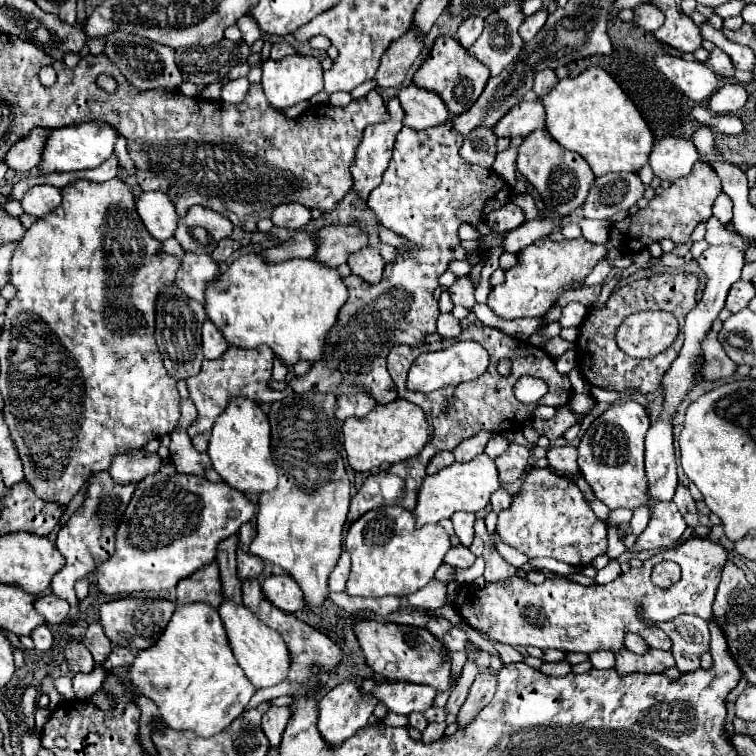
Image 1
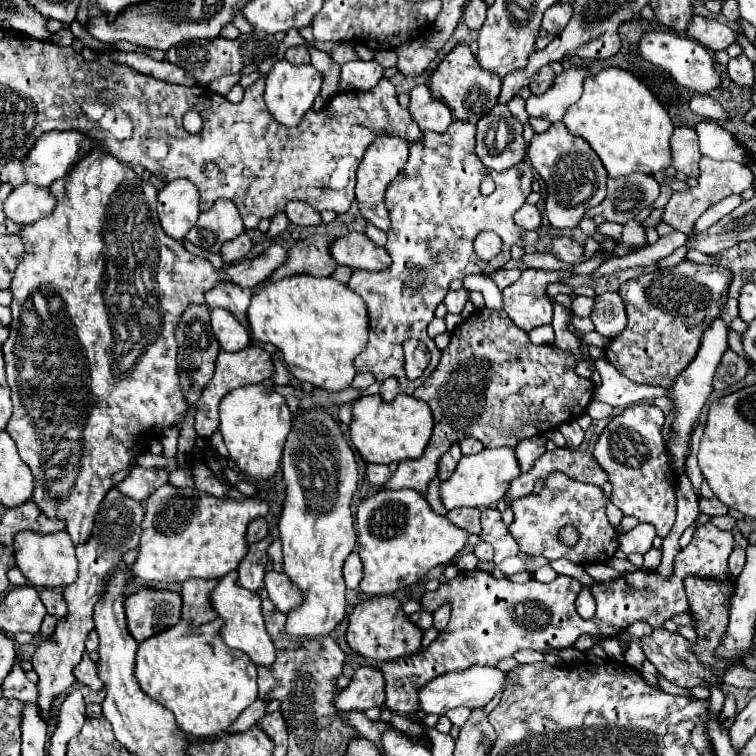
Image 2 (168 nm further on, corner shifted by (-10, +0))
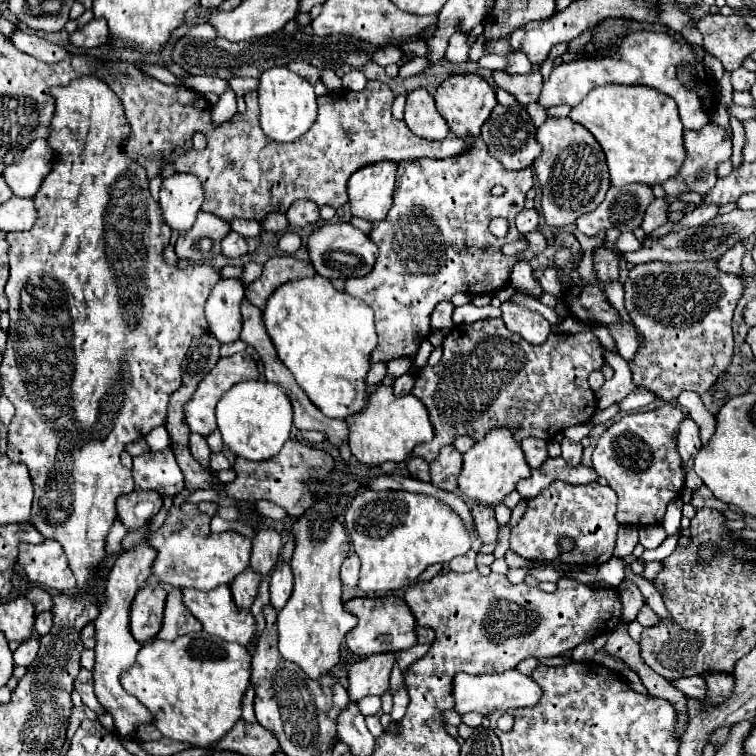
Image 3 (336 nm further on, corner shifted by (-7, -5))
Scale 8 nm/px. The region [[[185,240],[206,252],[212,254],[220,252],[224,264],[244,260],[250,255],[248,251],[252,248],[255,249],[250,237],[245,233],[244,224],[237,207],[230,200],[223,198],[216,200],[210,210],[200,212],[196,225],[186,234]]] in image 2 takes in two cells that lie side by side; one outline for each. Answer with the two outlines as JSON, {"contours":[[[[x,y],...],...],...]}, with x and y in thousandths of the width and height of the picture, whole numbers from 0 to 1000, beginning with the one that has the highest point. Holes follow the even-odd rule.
{"contours":[[[[291,262],[278,278],[265,280],[259,298],[246,310],[245,317],[284,336],[292,332],[298,319],[311,316],[323,307],[313,274],[304,265]]],[[[323,307],[311,316],[298,319],[292,327],[291,336],[294,336],[296,349],[304,349],[327,341],[331,337],[328,332],[333,328],[337,329],[337,325],[331,313]]]]}

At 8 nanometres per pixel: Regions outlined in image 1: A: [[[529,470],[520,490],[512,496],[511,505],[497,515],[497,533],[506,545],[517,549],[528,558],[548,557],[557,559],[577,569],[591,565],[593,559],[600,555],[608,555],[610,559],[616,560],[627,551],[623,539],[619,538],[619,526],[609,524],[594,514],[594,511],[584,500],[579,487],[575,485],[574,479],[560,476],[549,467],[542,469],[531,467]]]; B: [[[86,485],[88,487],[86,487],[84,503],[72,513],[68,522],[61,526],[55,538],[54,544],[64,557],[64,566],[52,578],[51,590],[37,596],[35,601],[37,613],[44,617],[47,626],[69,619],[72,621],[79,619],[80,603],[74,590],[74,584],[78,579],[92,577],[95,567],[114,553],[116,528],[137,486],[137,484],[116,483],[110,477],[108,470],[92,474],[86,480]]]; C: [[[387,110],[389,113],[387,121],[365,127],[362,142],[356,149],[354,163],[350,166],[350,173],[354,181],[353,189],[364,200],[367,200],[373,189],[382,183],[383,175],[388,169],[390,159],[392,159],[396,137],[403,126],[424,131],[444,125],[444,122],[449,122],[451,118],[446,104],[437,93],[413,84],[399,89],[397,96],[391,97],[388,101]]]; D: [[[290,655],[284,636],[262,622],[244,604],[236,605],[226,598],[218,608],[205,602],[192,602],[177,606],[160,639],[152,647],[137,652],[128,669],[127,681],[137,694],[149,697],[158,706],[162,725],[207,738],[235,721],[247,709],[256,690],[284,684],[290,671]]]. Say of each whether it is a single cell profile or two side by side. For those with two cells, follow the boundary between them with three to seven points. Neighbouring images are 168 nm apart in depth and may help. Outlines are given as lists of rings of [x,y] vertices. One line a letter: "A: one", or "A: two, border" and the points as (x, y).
A: two, border (608, 523), (606, 525), (607, 554)
B: two, border (50, 592), (61, 597), (69, 605), (68, 616), (70, 618)
C: two, border (397, 95), (399, 103), (403, 108), (403, 125)
D: two, border (217, 608), (237, 664), (247, 679), (257, 689)

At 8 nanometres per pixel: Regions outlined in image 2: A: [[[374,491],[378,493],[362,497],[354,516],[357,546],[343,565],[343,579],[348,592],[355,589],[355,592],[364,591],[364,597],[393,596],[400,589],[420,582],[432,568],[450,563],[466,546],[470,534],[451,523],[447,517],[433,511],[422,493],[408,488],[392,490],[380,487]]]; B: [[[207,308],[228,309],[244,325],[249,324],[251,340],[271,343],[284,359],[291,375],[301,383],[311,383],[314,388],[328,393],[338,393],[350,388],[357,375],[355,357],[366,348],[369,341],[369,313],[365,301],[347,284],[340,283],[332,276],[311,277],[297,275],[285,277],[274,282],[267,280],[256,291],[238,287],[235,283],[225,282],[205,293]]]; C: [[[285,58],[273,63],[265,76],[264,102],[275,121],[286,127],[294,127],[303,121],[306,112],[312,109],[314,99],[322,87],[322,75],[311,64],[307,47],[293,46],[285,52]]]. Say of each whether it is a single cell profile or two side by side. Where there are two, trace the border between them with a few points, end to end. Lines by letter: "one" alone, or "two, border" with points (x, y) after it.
A: two, border (356, 549), (362, 564), (362, 575), (358, 590)
B: two, border (256, 291), (246, 309), (246, 320), (249, 323)
C: two, border (284, 58), (296, 65), (310, 64)

